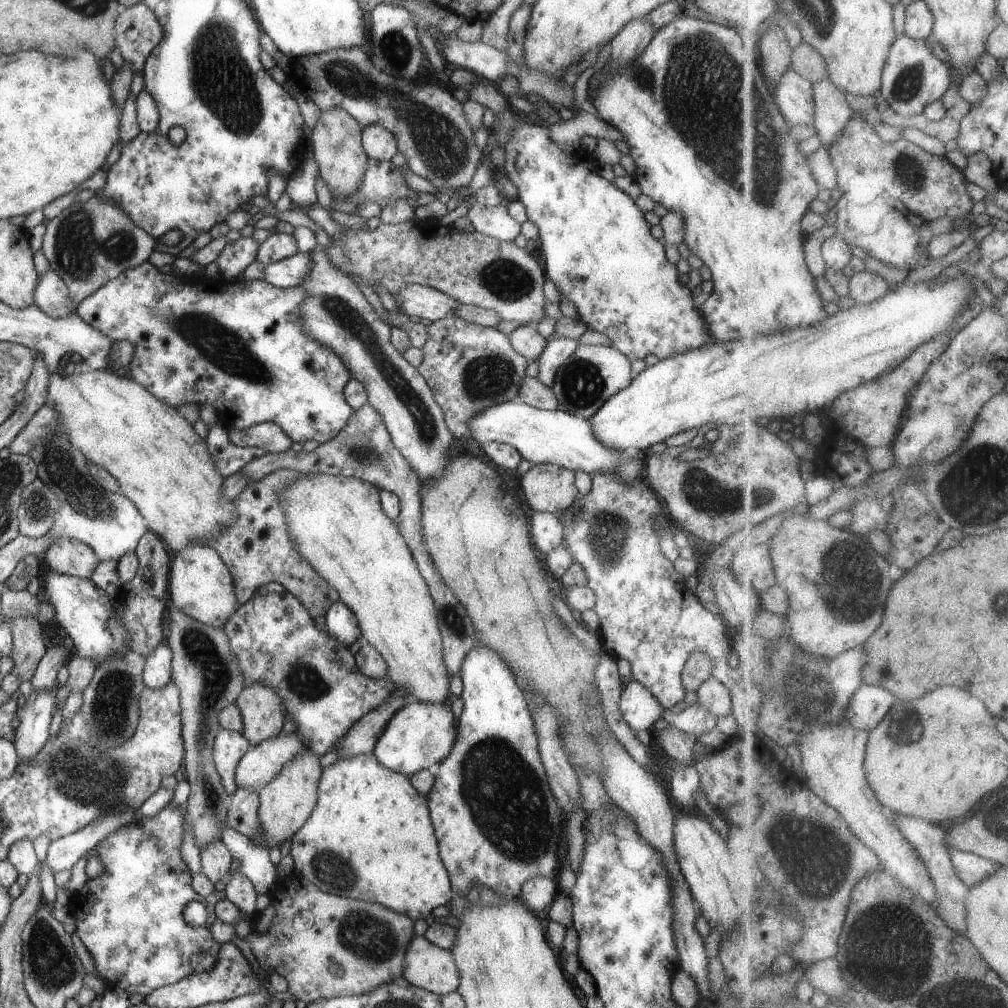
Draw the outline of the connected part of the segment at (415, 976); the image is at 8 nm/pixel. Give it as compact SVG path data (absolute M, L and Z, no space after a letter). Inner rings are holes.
M424 935L412 936L404 954L403 966L403 978L409 984L441 998L457 991L460 985L451 950L431 944Z

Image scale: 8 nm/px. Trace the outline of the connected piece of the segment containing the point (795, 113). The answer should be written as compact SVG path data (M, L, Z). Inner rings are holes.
M790 66L784 80L776 86L776 97L792 126L816 125L815 84L794 66Z

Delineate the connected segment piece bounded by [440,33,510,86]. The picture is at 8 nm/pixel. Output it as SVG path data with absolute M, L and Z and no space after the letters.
M451 33L444 36L440 46L446 63L454 63L487 83L498 86L500 80L510 74L506 52L485 42L462 42L456 33Z

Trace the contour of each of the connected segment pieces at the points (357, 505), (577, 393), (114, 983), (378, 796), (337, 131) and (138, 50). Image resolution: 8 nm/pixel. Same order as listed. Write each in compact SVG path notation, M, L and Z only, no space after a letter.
M310 473L292 486L286 486L282 492L280 508L286 514L286 526L294 546L298 546L302 558L310 562L320 578L336 590L339 601L352 610L363 641L374 646L384 658L389 680L408 694L409 701L450 704L453 700L451 677L444 664L444 640L438 626L436 606L398 526L380 506L381 490L360 478Z
M604 344L580 345L578 350L560 366L551 388L558 402L557 410L589 421L608 398L612 398L616 392L620 393L627 388L633 378L631 361L618 350Z
M170 801L154 818L144 818L144 816L139 815L134 824L122 826L119 830L116 830L116 832L110 834L108 838L104 838L104 840L97 845L98 848L96 848L96 858L104 865L102 876L90 880L90 883L87 883L84 888L74 896L74 901L77 904L76 912L74 912L74 922L76 923L75 932L91 955L98 976L102 978L101 980L105 981L107 986L120 989L128 995L138 993L146 996L146 994L150 994L150 992L158 988L179 982L188 974L192 974L192 972L212 970L218 960L218 956L220 956L220 948L222 948L222 945L218 944L218 942L212 938L210 927L203 926L194 928L194 926L186 924L186 920L184 920L184 916L182 916L184 906L186 906L188 902L192 902L192 900L205 902L205 899L192 889L192 874L190 874L191 871L188 869L180 853L180 844L182 844L182 836L184 836L184 812L184 805L178 806L178 804L174 804L173 801Z
M372 752L362 756L354 756L354 758L340 758L340 762L332 764L328 768L323 768L318 784L316 807L312 814L308 816L304 826L300 826L300 830L296 830L296 834L292 836L290 849L290 854L294 859L295 873L306 878L312 884L316 884L324 894L332 894L332 896L340 896L340 898L357 899L366 903L377 903L385 908L394 910L394 912L398 912L398 914L408 916L414 922L426 919L431 915L432 910L456 899L446 866L444 866L444 862L440 858L438 842L434 834L430 810L428 810L427 798L415 790L409 778L404 774L396 773L381 766Z
M330 108L320 112L318 116L310 138L314 147L313 158L317 163L320 178L332 195L348 196L356 190L356 186L360 186L360 178L364 178L368 156L361 144L362 132L363 127L346 110Z
M143 3L128 7L116 18L115 44L134 73L145 66L147 56L164 38L158 18Z

